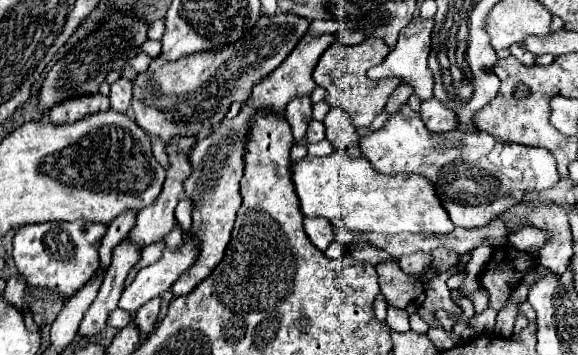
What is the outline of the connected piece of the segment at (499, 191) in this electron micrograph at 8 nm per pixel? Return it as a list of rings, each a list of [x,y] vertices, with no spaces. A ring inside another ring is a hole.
[[[406,104],[380,130],[360,138],[360,152],[382,174],[412,172],[430,178],[450,220],[460,228],[486,226],[494,216],[518,202],[518,198],[508,198],[508,194],[546,190],[560,180],[556,160],[552,160],[544,148],[496,142],[484,132],[464,134],[450,130],[444,134],[432,134],[422,124],[420,114],[412,112]]]

